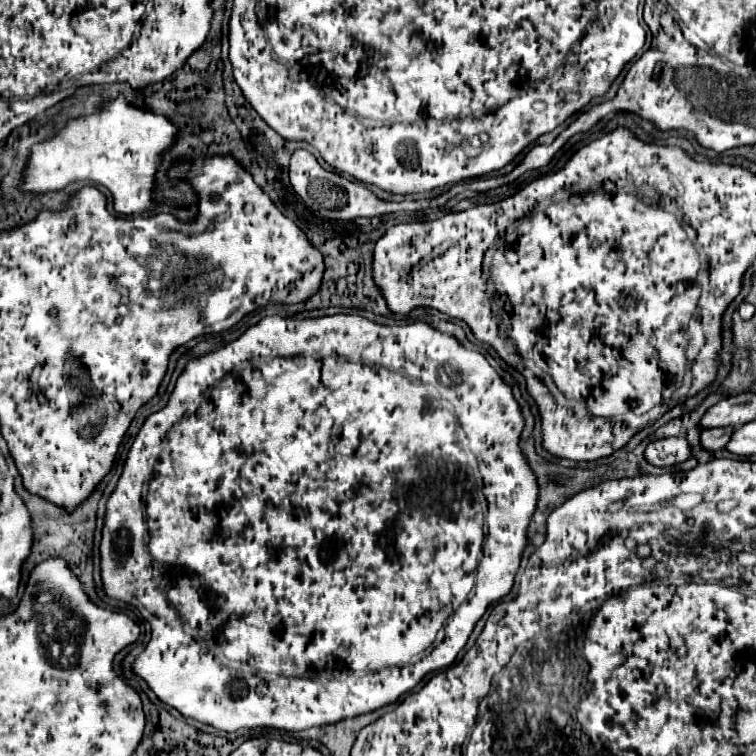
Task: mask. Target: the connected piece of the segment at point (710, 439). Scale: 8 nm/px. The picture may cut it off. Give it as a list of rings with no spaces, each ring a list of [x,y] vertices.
[[[719,427],[719,429],[705,429],[701,433],[701,447],[707,451],[719,451],[725,449],[727,443],[731,441],[733,427]]]

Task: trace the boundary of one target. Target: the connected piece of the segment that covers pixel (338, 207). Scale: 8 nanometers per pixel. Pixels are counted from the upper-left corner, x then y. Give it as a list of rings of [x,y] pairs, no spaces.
[[[299,149],[299,151],[295,151],[295,153],[291,155],[289,179],[291,179],[291,185],[293,185],[295,193],[303,199],[303,203],[309,205],[309,207],[315,207],[315,211],[319,211],[319,207],[325,209],[323,215],[325,215],[327,219],[351,221],[351,219],[357,219],[357,217],[375,217],[375,215],[383,215],[383,213],[385,213],[385,203],[389,203],[389,201],[379,199],[375,193],[371,193],[363,183],[359,183],[359,181],[351,181],[351,179],[345,179],[345,177],[341,177],[341,175],[335,173],[335,171],[327,171],[327,169],[323,169],[321,163],[317,161],[317,157],[315,157],[313,153],[305,151],[305,149]]]

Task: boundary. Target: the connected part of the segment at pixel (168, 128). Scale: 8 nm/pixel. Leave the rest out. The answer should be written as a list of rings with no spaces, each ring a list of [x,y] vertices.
[[[117,97],[113,103],[105,103],[99,115],[73,119],[57,137],[33,147],[21,189],[45,193],[63,189],[71,181],[95,181],[111,191],[115,211],[139,215],[155,207],[149,199],[155,165],[159,155],[173,145],[175,131],[177,129],[165,117],[155,115],[147,107],[129,107],[123,97]]]

